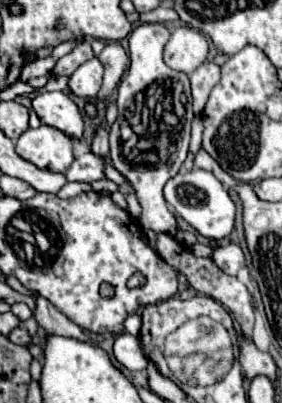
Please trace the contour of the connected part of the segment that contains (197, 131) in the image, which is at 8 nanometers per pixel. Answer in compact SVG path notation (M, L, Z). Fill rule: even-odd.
M194 118L192 122L192 140L190 140L190 152L198 152L200 148L200 142L202 142L202 118Z

